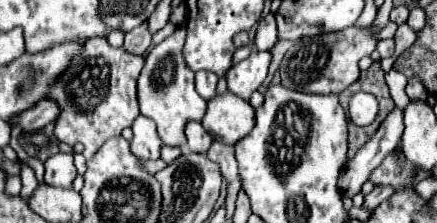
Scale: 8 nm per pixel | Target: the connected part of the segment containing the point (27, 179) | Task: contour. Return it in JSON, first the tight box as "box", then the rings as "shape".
{"box":[20,165,36,201],"shape":[[[22,165],[22,171],[20,171],[20,177],[22,177],[22,191],[20,191],[20,197],[24,201],[28,201],[28,195],[32,193],[32,189],[36,189],[36,175],[34,175],[34,169],[30,165]]]}

